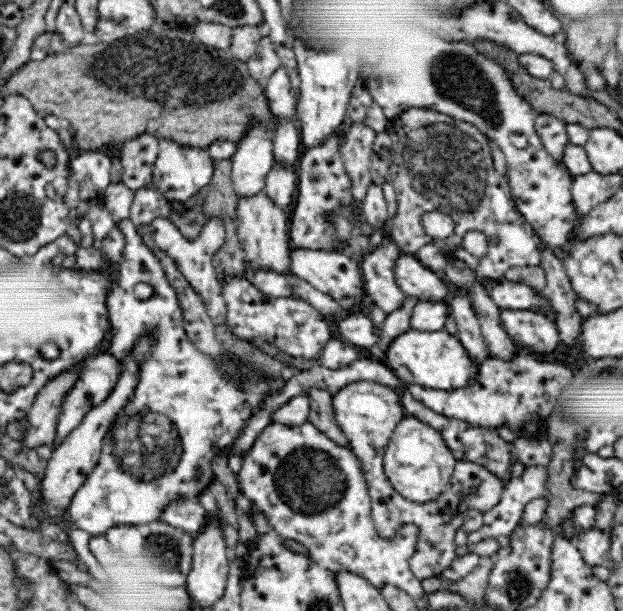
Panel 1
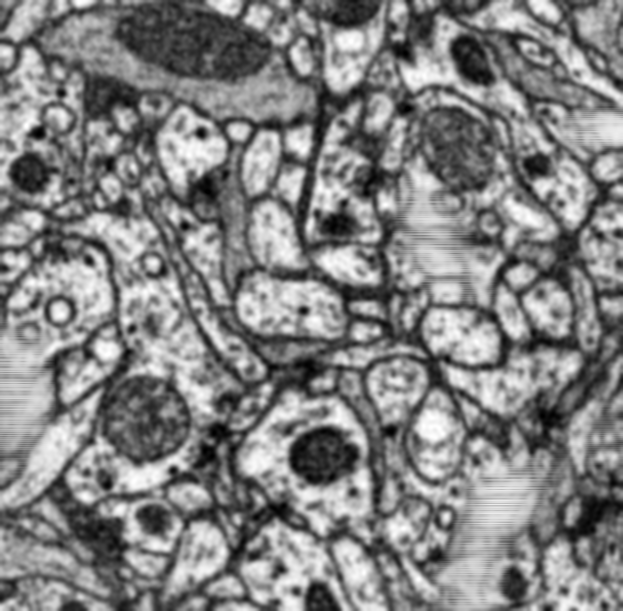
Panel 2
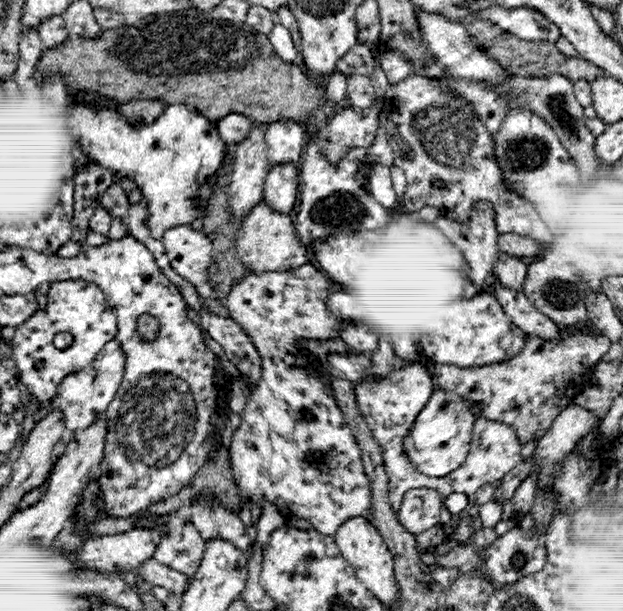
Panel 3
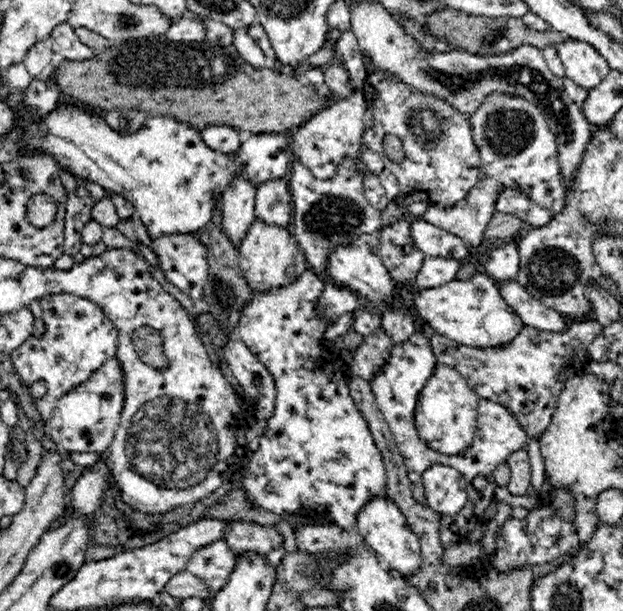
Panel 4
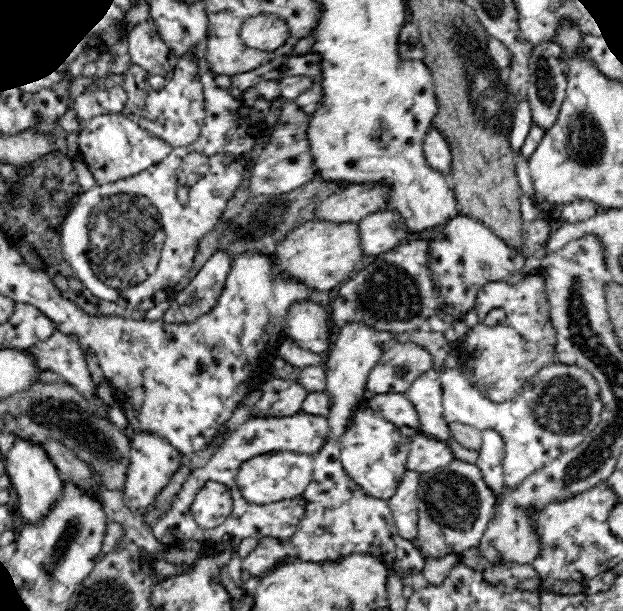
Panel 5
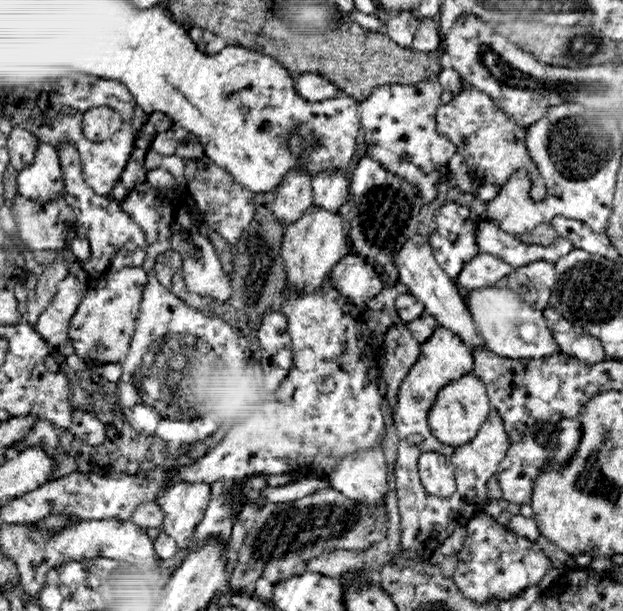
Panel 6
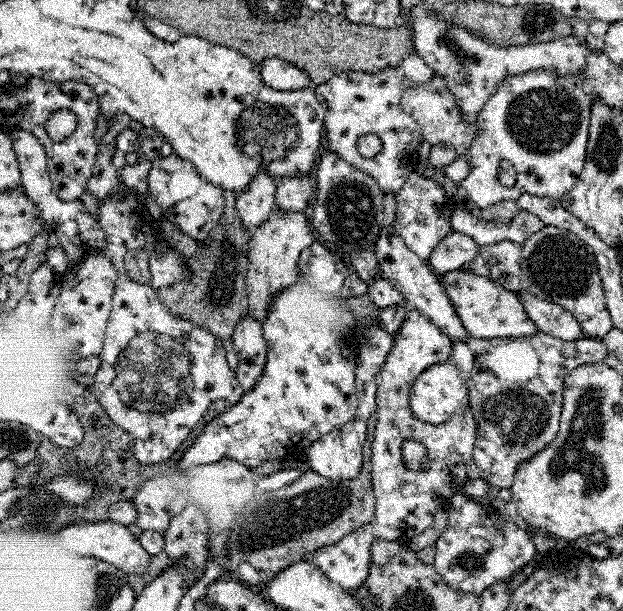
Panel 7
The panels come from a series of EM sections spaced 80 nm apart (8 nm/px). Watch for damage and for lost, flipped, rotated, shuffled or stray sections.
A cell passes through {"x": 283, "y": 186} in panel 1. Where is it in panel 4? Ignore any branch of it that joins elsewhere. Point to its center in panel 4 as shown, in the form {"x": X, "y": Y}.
{"x": 274, "y": 200}

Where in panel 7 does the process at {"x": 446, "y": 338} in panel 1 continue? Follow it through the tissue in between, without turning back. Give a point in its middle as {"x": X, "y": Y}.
{"x": 488, "y": 311}

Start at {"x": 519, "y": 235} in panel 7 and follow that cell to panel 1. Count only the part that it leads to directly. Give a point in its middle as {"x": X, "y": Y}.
{"x": 412, "y": 277}

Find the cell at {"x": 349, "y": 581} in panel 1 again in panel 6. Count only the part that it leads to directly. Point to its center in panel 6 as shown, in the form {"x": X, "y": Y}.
{"x": 362, "y": 477}

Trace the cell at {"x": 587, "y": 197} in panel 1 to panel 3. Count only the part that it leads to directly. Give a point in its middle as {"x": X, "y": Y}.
{"x": 619, "y": 139}

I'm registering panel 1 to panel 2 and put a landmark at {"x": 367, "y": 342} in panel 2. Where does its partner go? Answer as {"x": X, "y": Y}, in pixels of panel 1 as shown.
{"x": 342, "y": 368}

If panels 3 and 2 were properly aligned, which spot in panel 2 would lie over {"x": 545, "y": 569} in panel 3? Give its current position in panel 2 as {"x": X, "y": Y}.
{"x": 537, "y": 602}

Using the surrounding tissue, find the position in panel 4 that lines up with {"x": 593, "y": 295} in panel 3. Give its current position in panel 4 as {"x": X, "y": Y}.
{"x": 585, "y": 270}

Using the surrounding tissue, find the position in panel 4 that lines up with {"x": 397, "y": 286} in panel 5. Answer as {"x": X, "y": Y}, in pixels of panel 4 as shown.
{"x": 328, "y": 220}

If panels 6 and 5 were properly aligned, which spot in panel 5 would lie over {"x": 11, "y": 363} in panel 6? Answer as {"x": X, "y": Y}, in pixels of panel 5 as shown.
{"x": 34, "y": 94}

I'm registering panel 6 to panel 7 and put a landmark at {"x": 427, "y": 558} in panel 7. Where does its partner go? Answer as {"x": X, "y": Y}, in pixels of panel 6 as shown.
{"x": 444, "y": 576}

